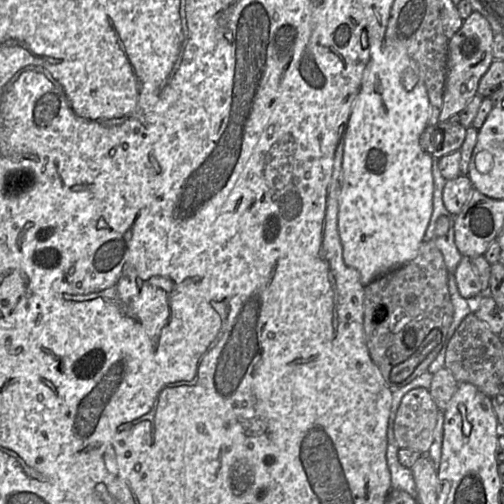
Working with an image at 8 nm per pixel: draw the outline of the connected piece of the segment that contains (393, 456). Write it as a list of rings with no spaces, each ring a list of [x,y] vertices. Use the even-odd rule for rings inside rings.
[[[392,415],[388,419],[387,426],[387,466],[391,475],[392,489],[407,492],[413,498],[417,497],[417,489],[413,474],[409,468],[402,466],[398,460],[399,447],[394,437],[394,419]]]

